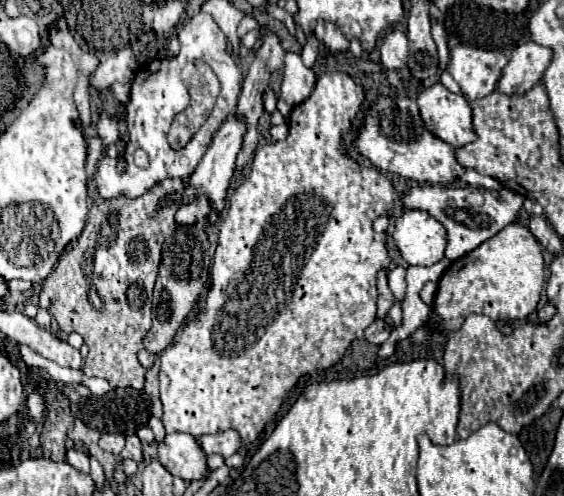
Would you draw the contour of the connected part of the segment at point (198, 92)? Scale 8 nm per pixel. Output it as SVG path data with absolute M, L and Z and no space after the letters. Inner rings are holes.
M204 60L188 62L182 70L182 82L188 86L190 104L174 118L170 126L168 142L174 150L183 148L206 122L220 92L220 82Z

